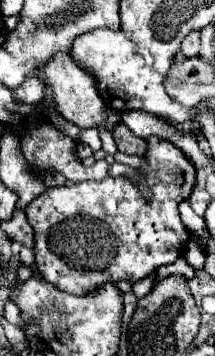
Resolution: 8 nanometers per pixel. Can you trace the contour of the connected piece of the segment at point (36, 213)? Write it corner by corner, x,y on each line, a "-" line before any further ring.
148,137
146,143
146,167
138,171
142,173
142,181
152,193
150,199
142,197
134,181
126,177
106,177
104,181
82,181
70,187
50,187
26,207
28,221
36,231
36,269
48,283
58,287
60,291
84,295
106,281
116,283
122,279
130,279
136,283
160,265
174,263
180,255
184,255
192,233
184,227
178,213
178,205
186,201
192,193
192,187
196,183
196,167
176,145
166,139

